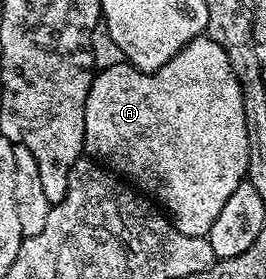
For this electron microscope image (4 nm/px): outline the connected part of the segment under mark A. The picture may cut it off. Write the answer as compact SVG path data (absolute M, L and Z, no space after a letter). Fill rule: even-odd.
M201 36L190 42L184 50L178 51L168 63L157 68L155 72L142 72L125 62L99 71L88 90L84 106L84 142L87 157L101 162L111 172L129 181L137 191L157 201L169 216L170 223L176 230L180 230L180 234L209 237L212 222L216 222L224 202L228 202L232 190L236 190L236 186L240 186L246 180L248 166L248 134L244 131L244 102L240 94L240 82L232 70L232 62L228 62L228 54L218 43L212 42L207 36Z

